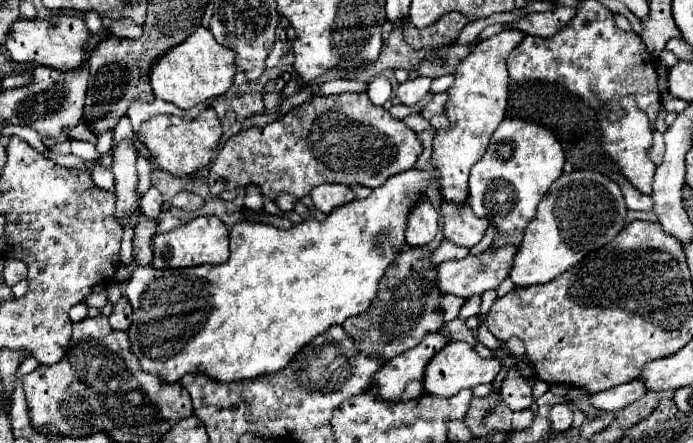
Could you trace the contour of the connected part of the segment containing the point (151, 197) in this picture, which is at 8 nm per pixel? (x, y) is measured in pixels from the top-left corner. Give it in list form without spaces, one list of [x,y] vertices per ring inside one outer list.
[[[152,186],[152,188],[142,196],[140,206],[142,206],[142,212],[144,212],[146,216],[156,218],[158,212],[160,212],[160,208],[162,208],[162,194]]]

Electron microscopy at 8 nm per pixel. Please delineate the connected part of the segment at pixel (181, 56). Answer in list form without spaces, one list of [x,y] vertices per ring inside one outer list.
[[[200,26],[194,34],[190,34],[190,38],[186,38],[186,42],[166,50],[166,54],[154,60],[150,66],[150,86],[156,98],[188,110],[218,94],[224,94],[232,86],[234,72],[234,50],[216,42],[212,32]]]

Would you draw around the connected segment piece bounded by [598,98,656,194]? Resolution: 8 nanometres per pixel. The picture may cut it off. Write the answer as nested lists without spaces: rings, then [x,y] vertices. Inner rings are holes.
[[[624,98],[622,108],[624,108],[624,116],[618,122],[608,122],[604,112],[598,116],[600,126],[602,126],[602,134],[604,134],[604,140],[606,140],[604,150],[610,154],[610,158],[614,162],[620,162],[622,174],[632,182],[632,186],[636,190],[640,190],[642,194],[650,194],[652,178],[654,178],[654,172],[656,172],[656,166],[648,158],[648,148],[652,144],[650,122],[648,122],[648,116],[642,110],[638,110],[638,106],[634,104],[632,98]]]

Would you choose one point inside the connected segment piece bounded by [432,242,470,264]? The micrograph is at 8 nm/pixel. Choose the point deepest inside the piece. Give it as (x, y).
(449, 252)

